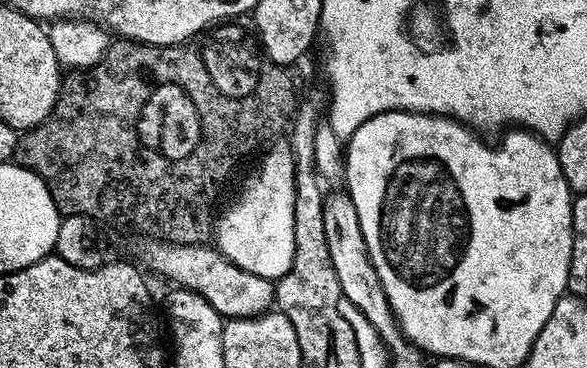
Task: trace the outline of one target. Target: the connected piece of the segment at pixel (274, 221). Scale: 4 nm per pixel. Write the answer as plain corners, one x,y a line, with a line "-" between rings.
289,147
274,148
246,180
238,201
216,222
216,247
240,270
277,282
292,266
296,246
294,210
296,178
294,154

